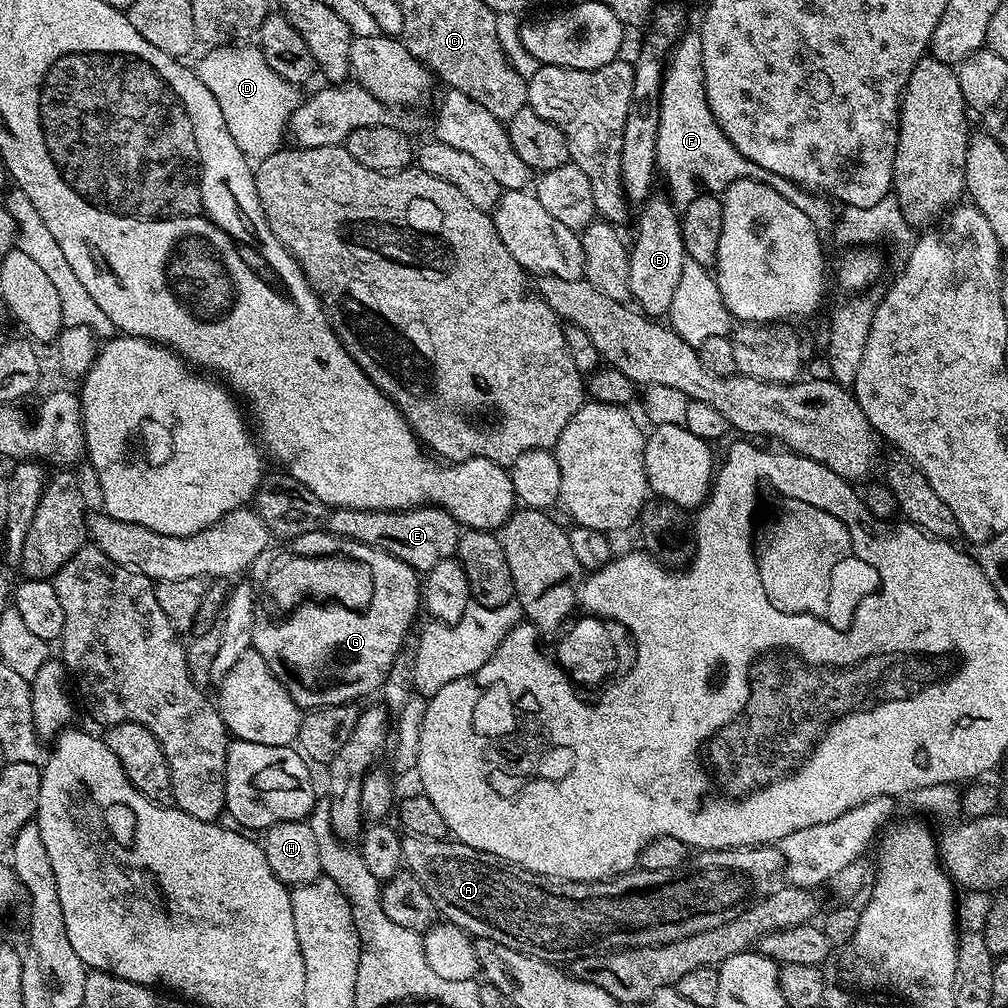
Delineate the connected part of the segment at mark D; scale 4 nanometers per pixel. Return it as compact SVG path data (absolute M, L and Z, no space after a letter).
M248 46L209 47L194 71L202 86L218 98L222 118L226 118L226 130L230 130L230 138L238 142L238 150L242 150L249 161L259 162L280 151L292 111L302 103L302 95L297 85L286 82L270 68L259 47L244 47Z

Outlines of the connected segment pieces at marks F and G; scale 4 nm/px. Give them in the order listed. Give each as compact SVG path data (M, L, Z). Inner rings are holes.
M696 30L685 31L675 41L666 60L660 95L656 166L662 180L664 176L668 183L667 195L680 210L702 194L720 194L736 180L750 180L761 175L754 162L738 154L710 110L704 89L702 42Z
M327 530L308 533L305 536L298 536L287 541L286 546L292 552L279 552L275 546L269 546L264 552L258 554L250 567L251 583L254 585L254 634L252 635L252 647L270 666L270 670L284 683L285 690L294 698L294 702L302 710L313 708L325 708L335 704L351 704L359 701L359 696L368 696L374 693L384 683L384 676L390 670L391 663L395 656L405 647L404 639L416 620L416 611L419 613L422 608L422 580L415 569L406 566L398 558L386 554L383 548L371 544L359 544L353 540L345 540L342 536L333 536ZM336 552L360 552L360 560L352 556L339 556Z

